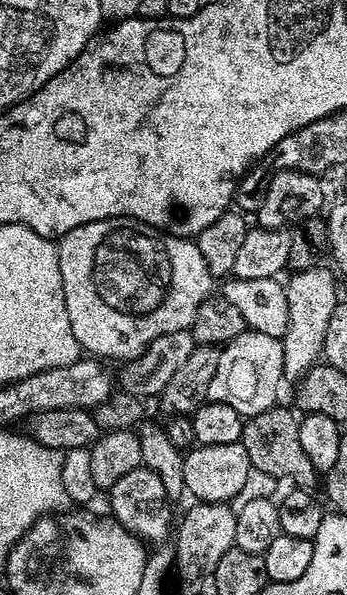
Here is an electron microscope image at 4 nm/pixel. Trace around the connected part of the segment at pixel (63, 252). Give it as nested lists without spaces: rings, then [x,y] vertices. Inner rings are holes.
[[[104,218],[95,220],[91,224],[83,224],[79,228],[71,228],[71,232],[61,235],[57,242],[57,251],[59,252],[59,276],[63,280],[63,300],[67,304],[67,320],[71,320],[71,332],[86,355],[96,356],[101,360],[137,358],[148,348],[150,342],[159,336],[167,336],[167,332],[176,330],[189,330],[195,320],[196,310],[203,304],[205,298],[214,293],[215,279],[210,274],[207,264],[197,248],[196,241],[170,236],[134,218]]]

